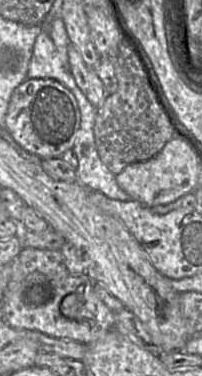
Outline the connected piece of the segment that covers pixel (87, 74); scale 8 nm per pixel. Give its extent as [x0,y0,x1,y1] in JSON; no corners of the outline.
[68,42,109,107]

